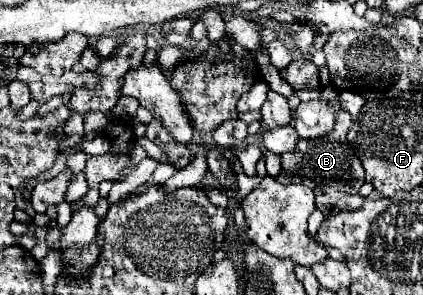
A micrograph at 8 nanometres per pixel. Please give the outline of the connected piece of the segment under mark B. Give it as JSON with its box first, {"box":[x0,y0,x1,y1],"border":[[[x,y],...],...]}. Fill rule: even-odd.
{"box":[282,110,364,194],"border":[[[340,110],[336,116],[336,124],[334,130],[320,136],[320,138],[300,138],[296,144],[296,150],[292,150],[292,154],[282,154],[282,170],[286,172],[298,172],[304,178],[312,178],[312,182],[330,186],[334,190],[346,192],[346,194],[358,194],[360,186],[364,184],[364,168],[360,158],[354,154],[346,134],[352,128],[352,116],[346,110]]]}

